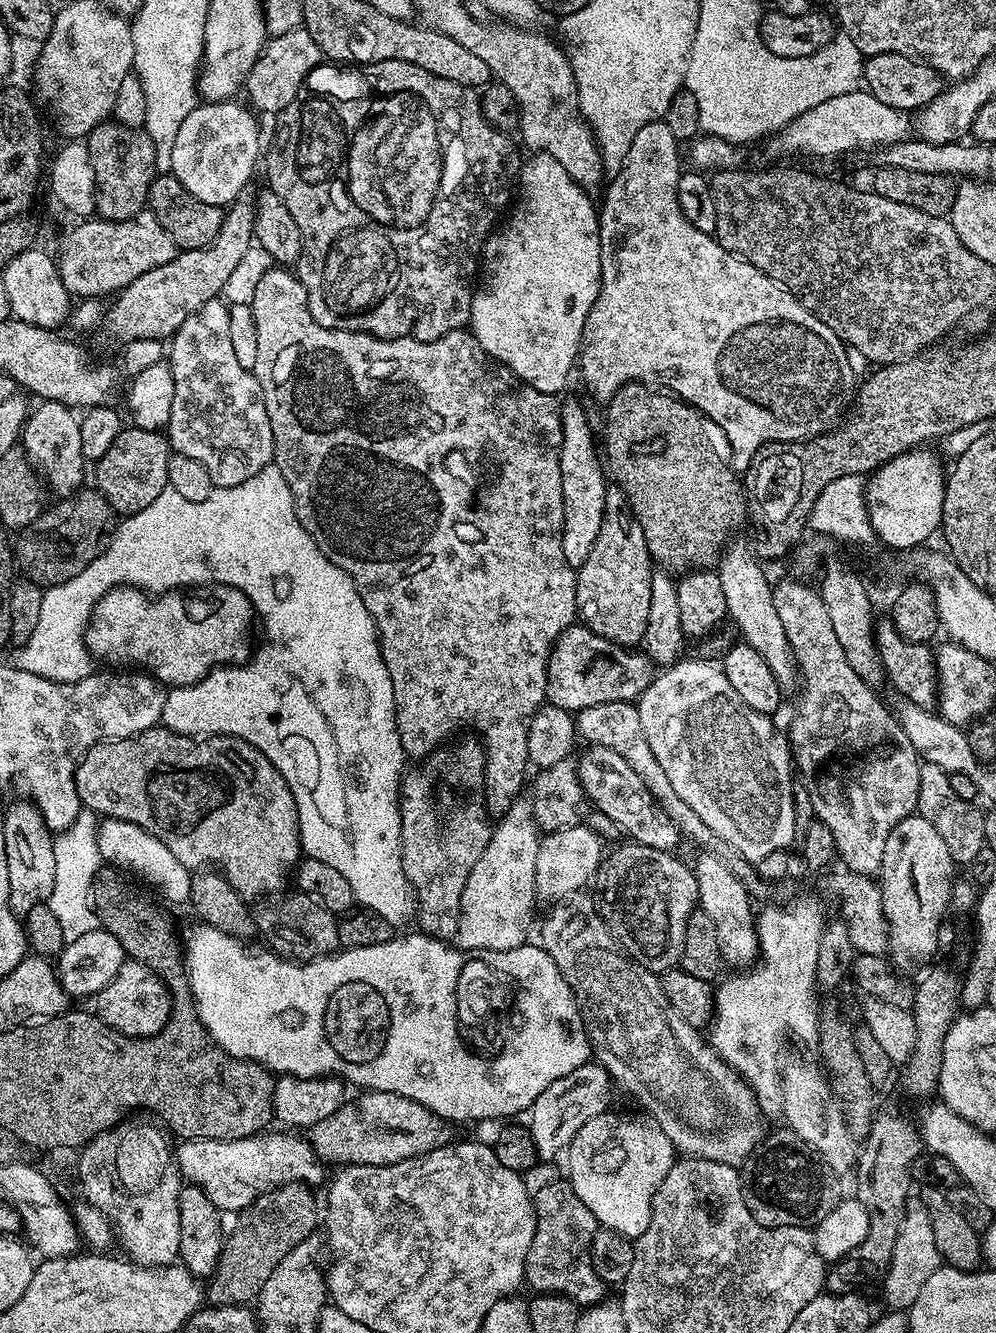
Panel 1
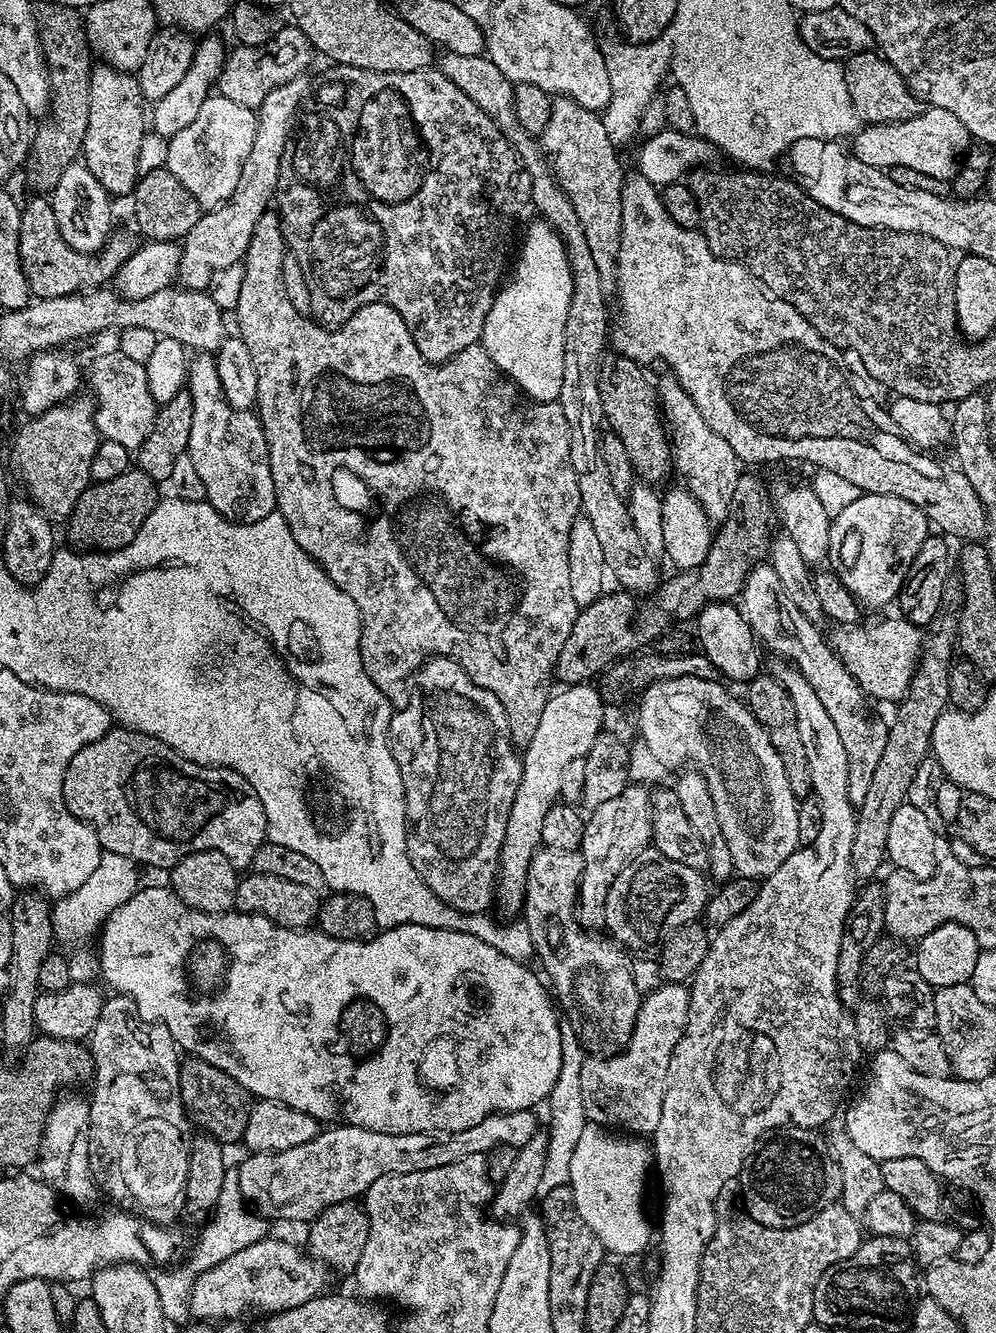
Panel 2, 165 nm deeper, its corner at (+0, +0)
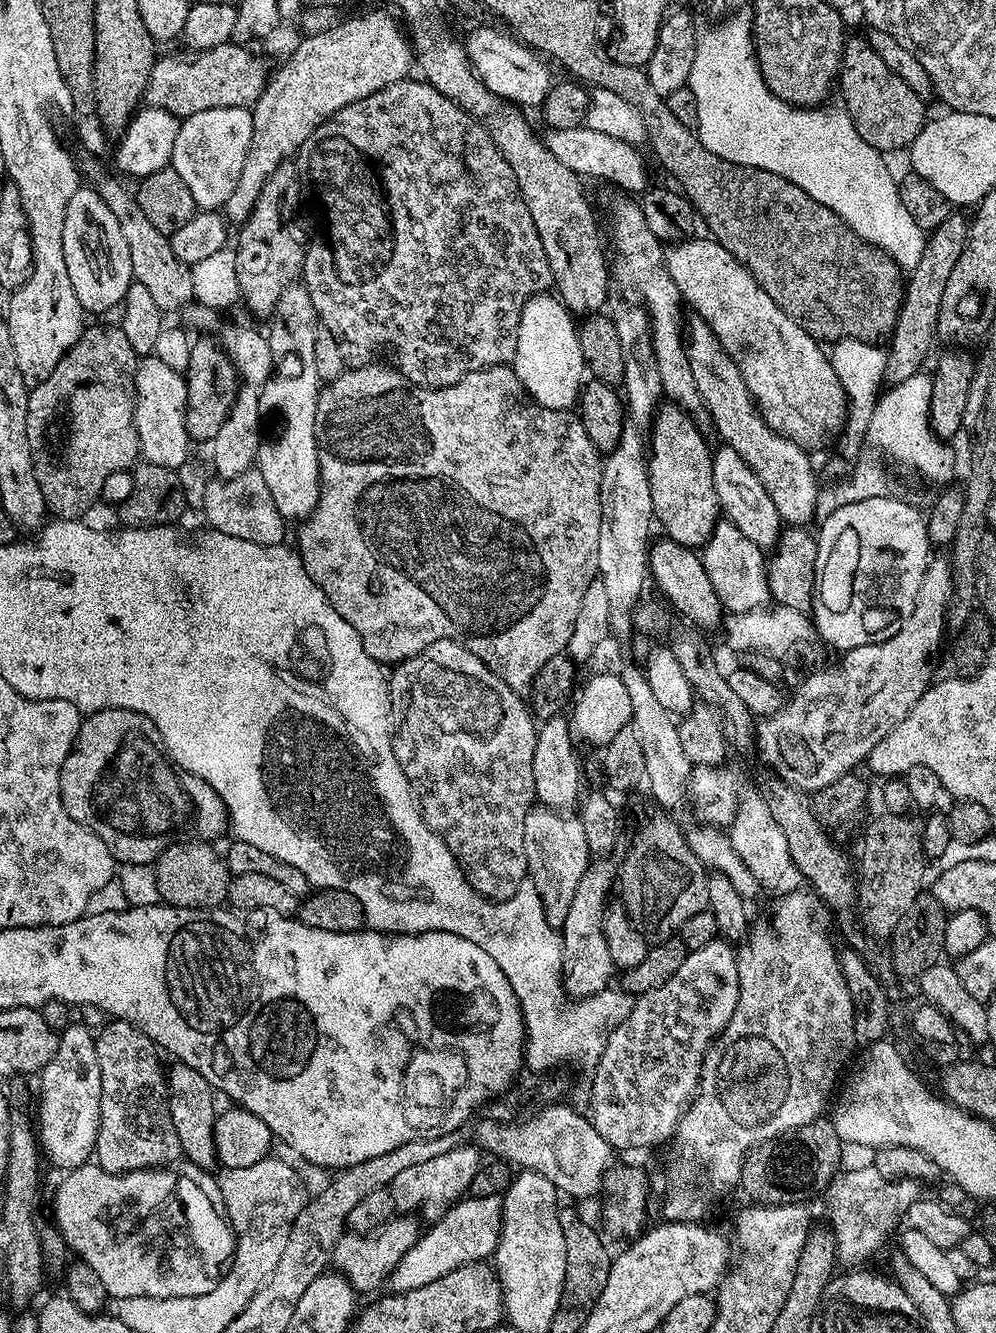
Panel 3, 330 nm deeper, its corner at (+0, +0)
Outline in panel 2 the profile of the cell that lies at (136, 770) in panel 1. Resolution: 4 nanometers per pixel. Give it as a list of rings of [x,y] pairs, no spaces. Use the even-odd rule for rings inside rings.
[[[113,727],[98,742],[90,742],[74,758],[62,782],[62,798],[82,823],[88,824],[98,838],[104,852],[117,852],[152,868],[170,870],[182,858],[202,850],[218,850],[230,858],[230,866],[237,870],[249,867],[258,850],[266,843],[268,827],[266,810],[254,794],[254,786],[229,768],[214,768],[210,764],[195,764],[178,754],[166,742],[132,728]]]

